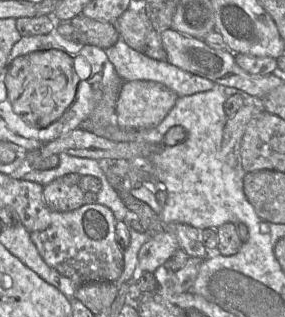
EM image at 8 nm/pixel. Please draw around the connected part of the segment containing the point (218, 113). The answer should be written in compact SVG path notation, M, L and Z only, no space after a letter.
M217 85L214 89L199 92L177 99L174 107L157 126L137 130L139 141L151 144L163 144L166 132L173 126L182 126L187 131L186 139L176 146L162 146L151 154L152 176L156 185L162 185L167 192L167 203L161 206L152 191L144 186L130 189L129 193L145 202L157 215L164 226L173 223L190 225L197 230L217 229L225 223L244 224L249 219L262 221L248 202L243 190L243 178L246 174L241 163L231 166L223 156L223 130L228 120L224 111L227 95L224 88Z

